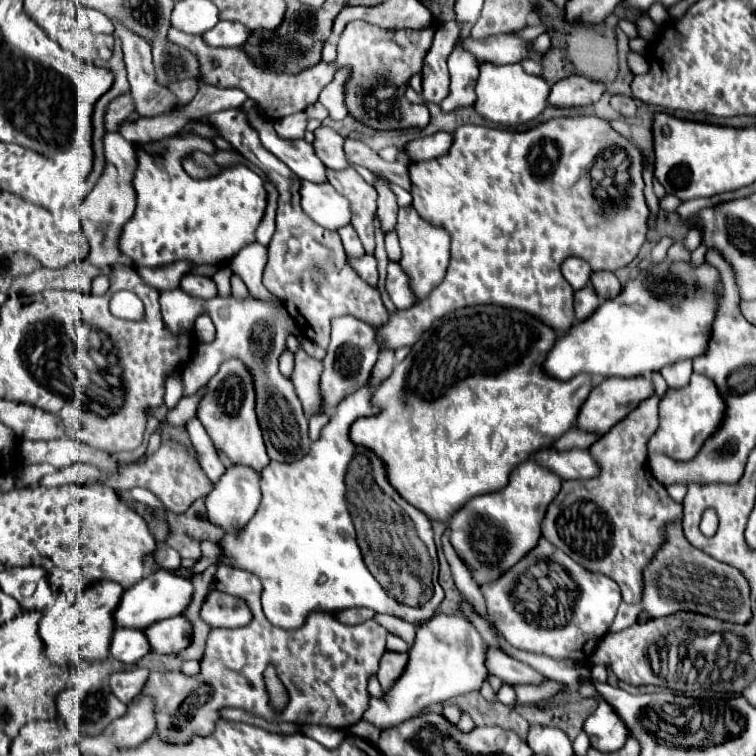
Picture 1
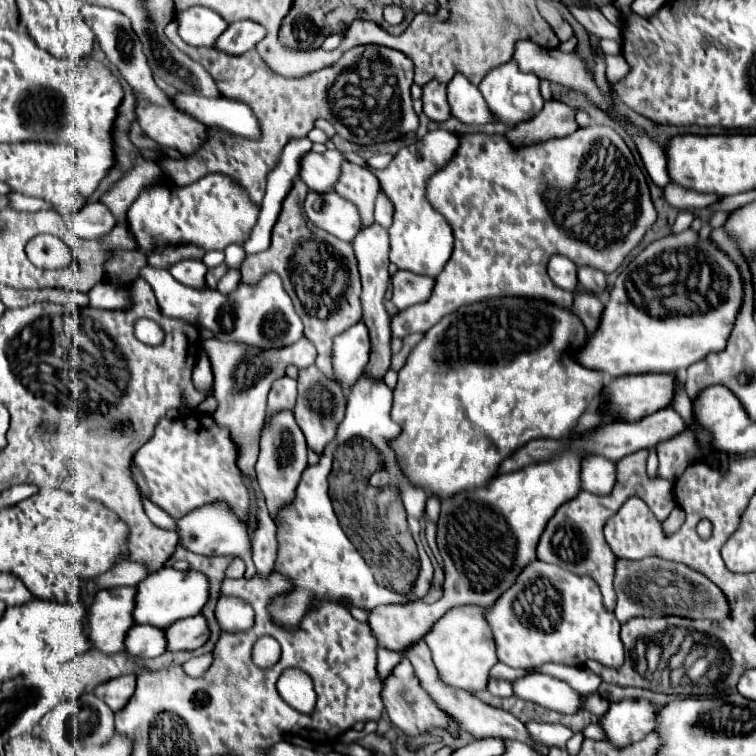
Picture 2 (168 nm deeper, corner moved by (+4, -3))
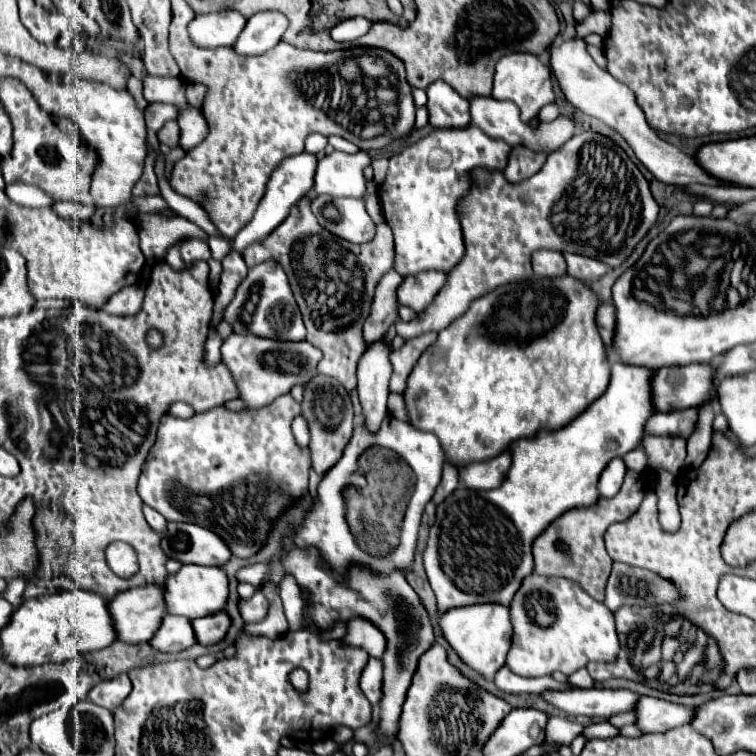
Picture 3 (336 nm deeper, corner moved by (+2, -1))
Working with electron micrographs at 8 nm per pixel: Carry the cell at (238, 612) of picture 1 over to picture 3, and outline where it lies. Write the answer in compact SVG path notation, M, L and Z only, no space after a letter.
M255 591L255 595L249 601L239 603L239 611L241 611L245 623L261 621L263 617L267 617L267 609L269 609L269 601L261 591Z

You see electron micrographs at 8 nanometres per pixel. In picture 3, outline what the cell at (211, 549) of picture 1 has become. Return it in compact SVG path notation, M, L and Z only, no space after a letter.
M297 545L289 547L287 553L281 555L279 561L271 563L257 563L251 567L243 567L237 573L239 581L251 583L255 589L261 589L267 581L279 589L279 583L285 575L295 577L297 585L307 593L311 605L311 619L313 623L327 631L337 621L349 621L353 617L363 617L371 621L381 633L387 637L387 649L381 657L383 661L383 697L379 701L379 721L377 721L377 735L383 743L391 745L397 737L399 729L399 715L401 705L405 701L407 689L411 685L411 677L415 675L419 657L433 645L435 633L429 613L425 611L419 595L407 583L401 571L393 571L389 577L377 577L375 571L363 565L349 565L345 573L337 573L315 547L299 549Z

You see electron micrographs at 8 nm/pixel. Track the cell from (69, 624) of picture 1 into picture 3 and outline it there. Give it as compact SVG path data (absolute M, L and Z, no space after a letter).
M143 585L123 591L109 605L117 639L125 643L151 641L159 621L167 615L163 609L163 585Z

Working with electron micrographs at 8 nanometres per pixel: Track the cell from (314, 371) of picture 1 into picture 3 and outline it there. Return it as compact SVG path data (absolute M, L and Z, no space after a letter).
M315 375L307 385L305 385L305 397L303 397L303 405L301 411L309 423L311 429L311 457L313 457L313 469L319 477L323 477L323 473L327 473L327 469L331 469L331 465L335 465L335 461L339 461L339 457L343 455L343 445L347 445L347 441L353 435L353 405L349 399L349 393L345 391L345 387L325 375Z

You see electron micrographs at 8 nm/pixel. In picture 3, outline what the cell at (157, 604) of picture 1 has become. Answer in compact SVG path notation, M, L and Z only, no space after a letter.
M183 565L175 575L165 581L165 605L171 615L183 615L189 619L207 617L225 607L229 597L229 579L221 567Z

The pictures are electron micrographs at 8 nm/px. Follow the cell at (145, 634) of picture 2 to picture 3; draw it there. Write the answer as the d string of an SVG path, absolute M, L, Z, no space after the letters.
M167 615L151 639L151 645L157 651L169 651L169 653L179 653L181 649L187 649L195 645L195 631L191 625L189 617L171 617Z

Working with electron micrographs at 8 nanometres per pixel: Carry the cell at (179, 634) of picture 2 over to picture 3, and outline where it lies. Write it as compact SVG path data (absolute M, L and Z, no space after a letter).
M219 611L219 613L207 615L207 617L195 619L193 627L195 627L197 643L201 643L201 645L219 643L227 635L229 625L231 625L231 617L227 611Z

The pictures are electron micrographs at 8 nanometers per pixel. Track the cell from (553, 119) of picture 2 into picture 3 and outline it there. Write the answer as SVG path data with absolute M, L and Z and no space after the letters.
M515 147L511 151L509 165L503 171L503 175L507 177L509 183L521 183L521 181L533 177L541 169L545 159L547 157L543 153L533 153L529 149L525 149L525 147Z

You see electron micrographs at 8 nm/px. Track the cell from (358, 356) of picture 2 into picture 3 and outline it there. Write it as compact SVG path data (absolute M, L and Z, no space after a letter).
M391 269L377 283L375 299L371 305L371 315L363 325L365 341L379 341L381 337L387 335L389 327L399 319L397 287L401 285L401 281L403 277L395 269Z

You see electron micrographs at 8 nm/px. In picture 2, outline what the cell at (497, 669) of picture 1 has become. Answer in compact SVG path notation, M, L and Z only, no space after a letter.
M529 673L513 681L513 691L519 699L537 703L553 711L561 711L561 713L579 711L579 693L571 689L565 681L555 679L551 675Z

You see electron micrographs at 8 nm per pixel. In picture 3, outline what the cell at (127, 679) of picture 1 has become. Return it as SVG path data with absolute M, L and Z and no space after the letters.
M123 673L115 679L109 679L109 681L101 681L97 683L91 691L89 691L89 699L95 703L95 705L103 705L105 709L113 711L115 707L119 707L125 697L131 693L131 681L129 677Z

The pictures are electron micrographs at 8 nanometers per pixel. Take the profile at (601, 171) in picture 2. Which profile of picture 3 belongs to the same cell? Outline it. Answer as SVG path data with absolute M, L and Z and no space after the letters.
M581 131L571 137L559 151L547 157L545 165L531 179L511 185L505 181L503 173L487 173L477 169L475 185L467 197L459 203L459 211L463 211L463 237L465 237L465 257L463 261L449 271L445 287L439 291L435 301L417 315L415 321L397 321L395 331L403 339L413 339L429 331L445 329L453 319L463 315L469 303L483 293L499 285L507 285L511 281L521 281L533 275L531 271L531 253L537 249L555 249L555 251L571 251L579 255L589 255L605 265L619 267L635 249L635 245L647 235L647 231L655 225L659 205L655 203L649 183L637 169L637 165L625 155L625 151L615 145L609 137L603 137L593 131Z

